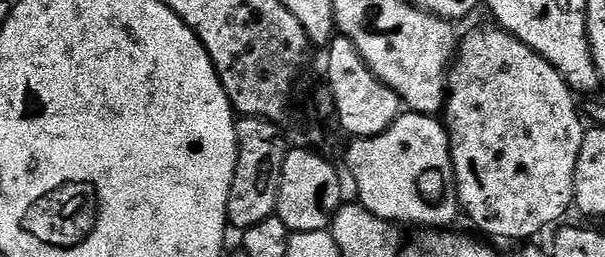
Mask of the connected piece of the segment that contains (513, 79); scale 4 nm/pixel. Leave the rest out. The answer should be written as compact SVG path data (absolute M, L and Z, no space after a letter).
M490 25L484 31L471 31L466 36L462 36L461 42L457 48L457 54L450 64L449 67L449 82L447 84L447 106L445 108L445 126L447 129L447 134L451 137L451 160L453 161L453 169L455 170L455 189L459 192L459 206L461 208L462 214L467 215L471 218L471 223L479 231L484 231L487 235L492 235L495 239L527 239L523 241L531 241L534 235L539 235L542 233L546 227L554 228L556 224L560 222L559 218L566 213L567 210L572 210L573 204L575 202L575 170L577 169L577 157L581 153L581 145L583 144L583 137L585 134L585 126L579 120L579 107L575 102L577 102L577 96L570 87L567 86L567 83L561 77L561 73L557 73L557 69L553 69L553 65L549 65L549 61L545 61L545 57L541 57L533 49L529 49L529 45L525 45L521 42L516 35L511 35L509 32L500 29L498 26Z

